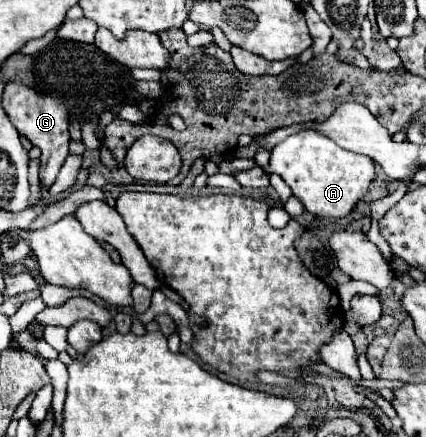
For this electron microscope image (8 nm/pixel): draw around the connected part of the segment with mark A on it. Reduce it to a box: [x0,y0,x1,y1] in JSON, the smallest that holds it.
[265,129,375,219]

